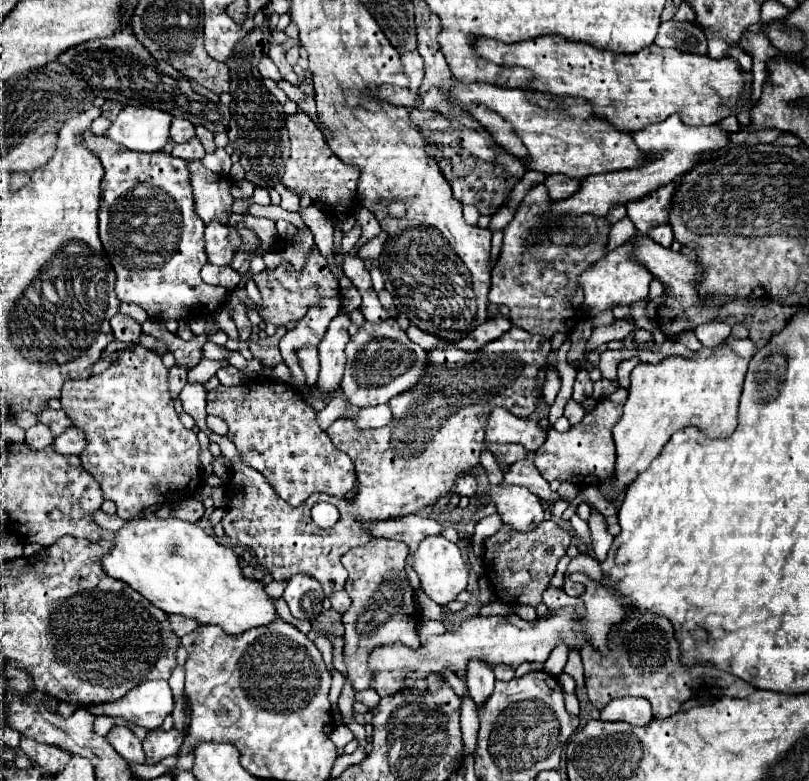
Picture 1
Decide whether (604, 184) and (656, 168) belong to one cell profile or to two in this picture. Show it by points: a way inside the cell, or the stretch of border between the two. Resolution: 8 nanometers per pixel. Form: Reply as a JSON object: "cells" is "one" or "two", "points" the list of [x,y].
{"cells":"one","points":[[604,189],[636,190],[645,172]]}

